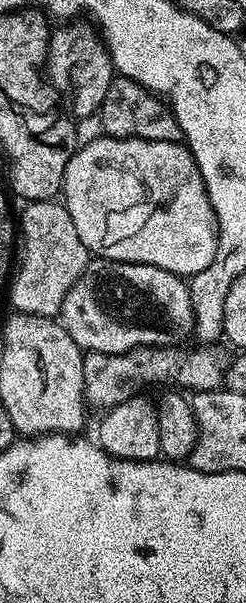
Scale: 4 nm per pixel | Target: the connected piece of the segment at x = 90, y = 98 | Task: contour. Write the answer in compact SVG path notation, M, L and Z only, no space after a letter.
M84 21L62 25L62 28L55 28L51 32L45 63L49 84L62 95L64 92L72 106L71 114L77 120L84 119L87 115L95 116L99 112L102 101L106 101L106 92L116 78L111 52L105 47L101 36L92 25L91 28L80 22Z

